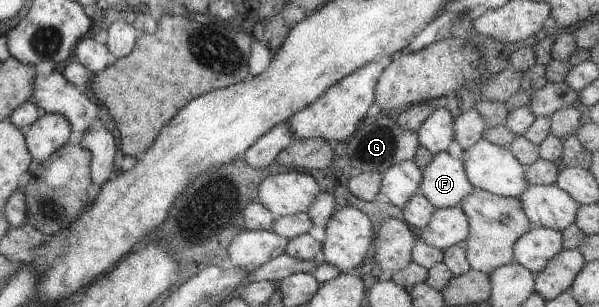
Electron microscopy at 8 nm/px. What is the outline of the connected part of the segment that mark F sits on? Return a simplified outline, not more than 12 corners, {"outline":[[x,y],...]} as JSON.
{"outline":[[440,152],[421,169],[417,193],[451,208],[474,188],[461,159]]}

